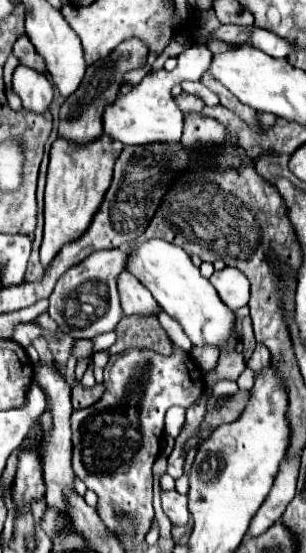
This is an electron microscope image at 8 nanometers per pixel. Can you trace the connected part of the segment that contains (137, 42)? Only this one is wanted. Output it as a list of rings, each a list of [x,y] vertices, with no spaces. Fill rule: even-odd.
[[[128,39],[122,41],[106,59],[90,65],[86,69],[86,77],[82,79],[80,87],[64,101],[60,109],[60,137],[74,141],[74,143],[88,143],[102,135],[102,115],[108,105],[112,105],[120,93],[124,83],[124,75],[128,71],[140,69],[146,65],[148,45],[142,39]]]

